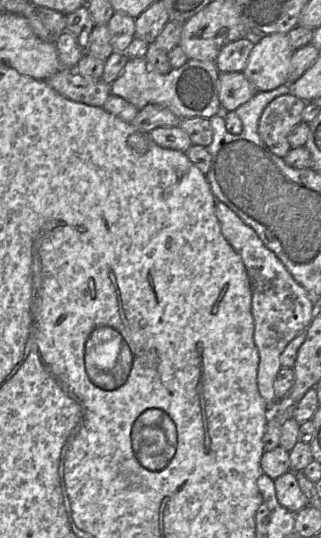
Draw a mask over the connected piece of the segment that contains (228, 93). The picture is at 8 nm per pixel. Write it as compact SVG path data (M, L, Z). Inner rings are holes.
M242 72L219 74L218 98L223 112L235 111L256 93L257 90Z

